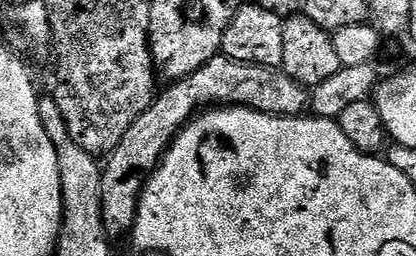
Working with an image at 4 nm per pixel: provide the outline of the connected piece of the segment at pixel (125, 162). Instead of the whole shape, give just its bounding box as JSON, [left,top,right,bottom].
[101,53,308,236]

